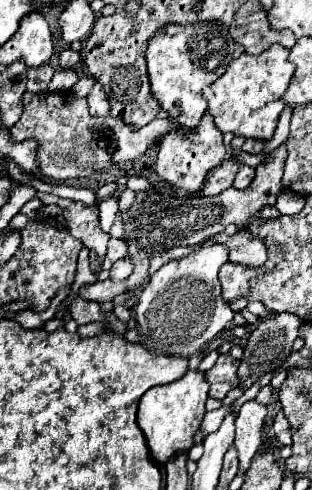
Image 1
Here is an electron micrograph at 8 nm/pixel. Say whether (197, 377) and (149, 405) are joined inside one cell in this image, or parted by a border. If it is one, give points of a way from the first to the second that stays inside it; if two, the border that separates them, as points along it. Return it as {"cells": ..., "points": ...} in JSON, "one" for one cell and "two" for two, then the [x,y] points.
{"cells":"one","points":[[151,406]]}

